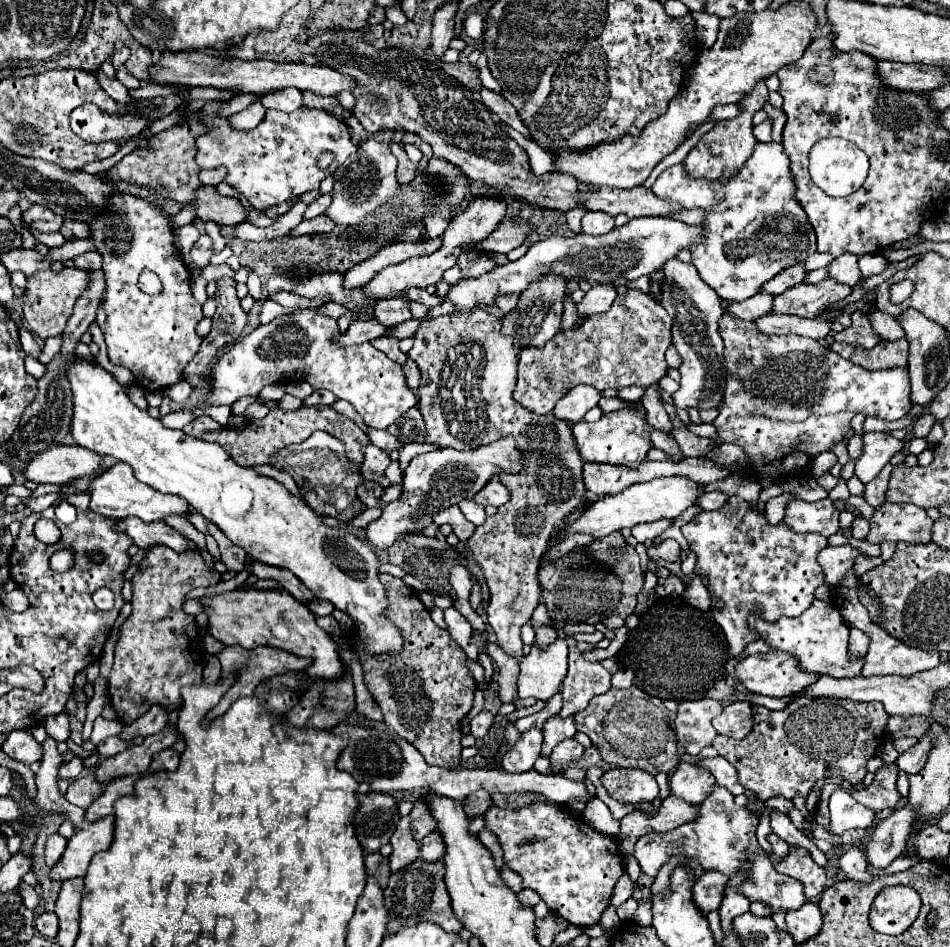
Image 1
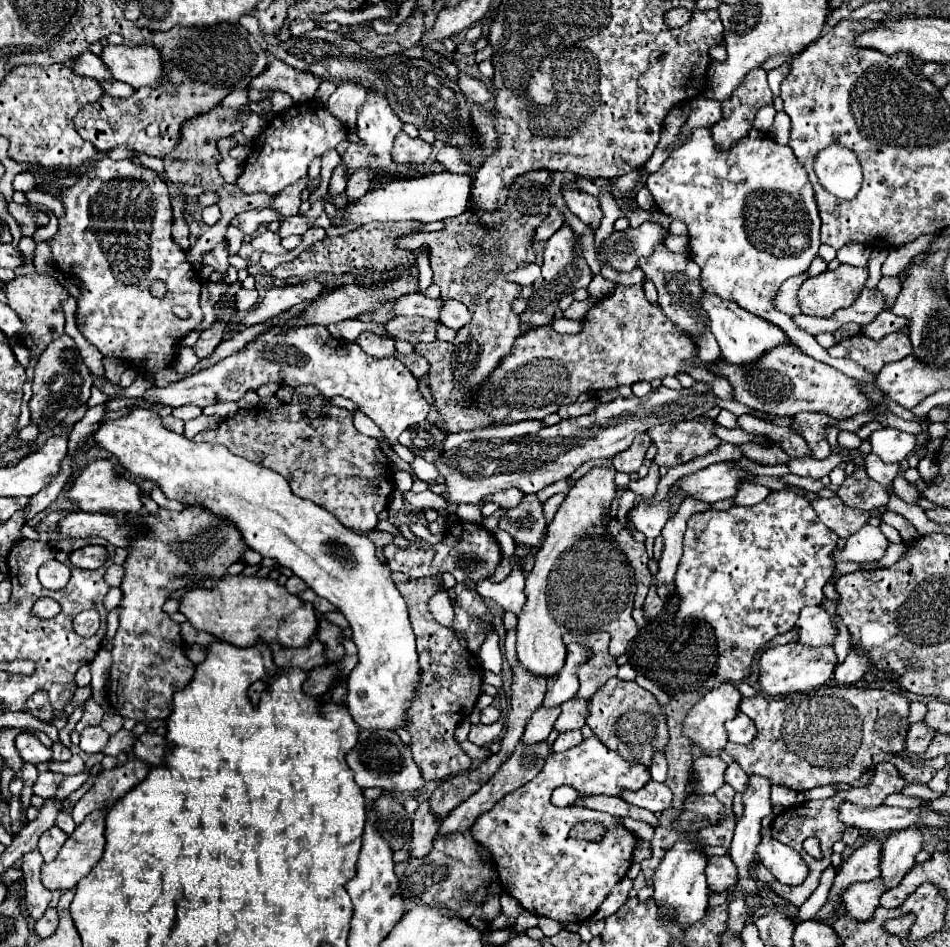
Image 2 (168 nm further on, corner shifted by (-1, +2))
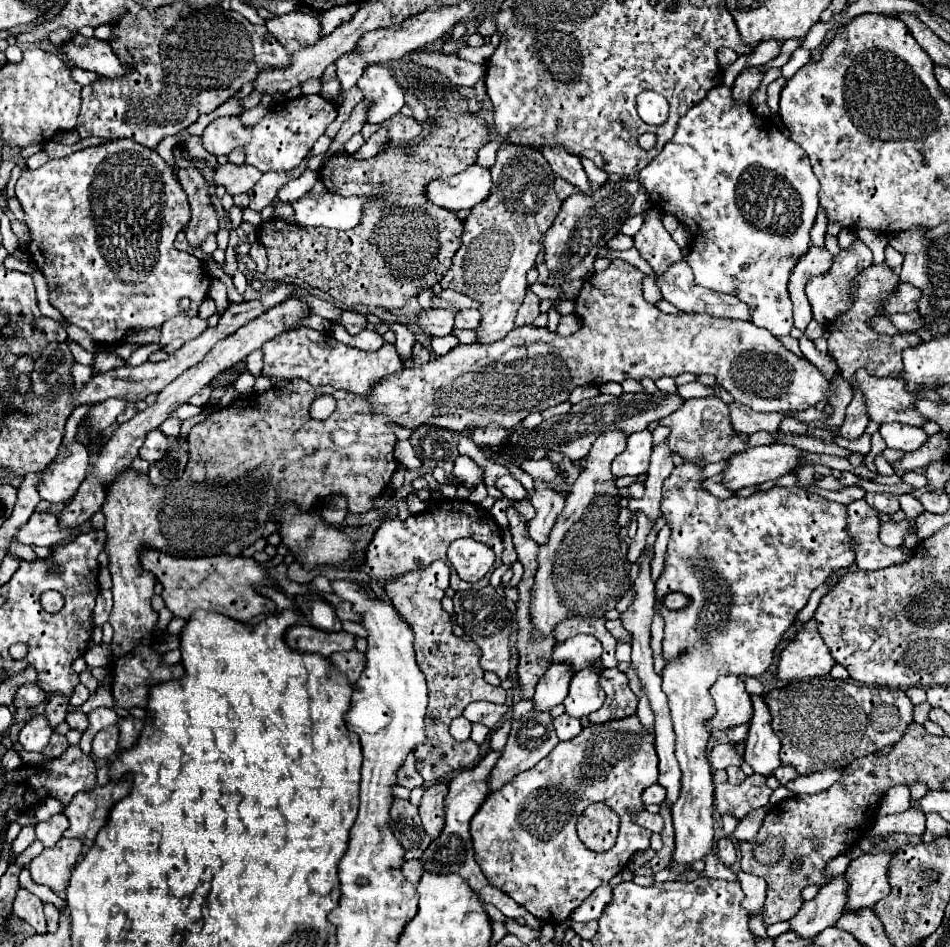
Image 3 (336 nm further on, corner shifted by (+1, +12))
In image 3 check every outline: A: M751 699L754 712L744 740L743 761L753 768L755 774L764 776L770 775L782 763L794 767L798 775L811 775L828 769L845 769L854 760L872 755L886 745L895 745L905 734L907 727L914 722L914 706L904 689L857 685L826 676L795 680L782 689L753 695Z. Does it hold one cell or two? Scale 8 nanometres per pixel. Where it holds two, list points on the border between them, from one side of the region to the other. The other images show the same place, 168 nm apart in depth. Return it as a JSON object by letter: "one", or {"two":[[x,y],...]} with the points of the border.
{"A":{"two":[[760,695],[770,716],[770,727],[779,739],[779,760],[781,763]]}}

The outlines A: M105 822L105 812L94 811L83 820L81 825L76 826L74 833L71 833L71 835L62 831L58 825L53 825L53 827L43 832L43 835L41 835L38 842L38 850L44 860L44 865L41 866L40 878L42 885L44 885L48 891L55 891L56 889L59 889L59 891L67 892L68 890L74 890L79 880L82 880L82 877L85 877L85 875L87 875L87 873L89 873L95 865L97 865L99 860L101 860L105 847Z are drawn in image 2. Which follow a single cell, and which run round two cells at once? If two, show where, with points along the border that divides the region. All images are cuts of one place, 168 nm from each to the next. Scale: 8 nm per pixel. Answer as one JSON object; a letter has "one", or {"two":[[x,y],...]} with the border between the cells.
{"A":{"two":[[69,835],[56,854],[56,857],[53,860],[44,862]]}}

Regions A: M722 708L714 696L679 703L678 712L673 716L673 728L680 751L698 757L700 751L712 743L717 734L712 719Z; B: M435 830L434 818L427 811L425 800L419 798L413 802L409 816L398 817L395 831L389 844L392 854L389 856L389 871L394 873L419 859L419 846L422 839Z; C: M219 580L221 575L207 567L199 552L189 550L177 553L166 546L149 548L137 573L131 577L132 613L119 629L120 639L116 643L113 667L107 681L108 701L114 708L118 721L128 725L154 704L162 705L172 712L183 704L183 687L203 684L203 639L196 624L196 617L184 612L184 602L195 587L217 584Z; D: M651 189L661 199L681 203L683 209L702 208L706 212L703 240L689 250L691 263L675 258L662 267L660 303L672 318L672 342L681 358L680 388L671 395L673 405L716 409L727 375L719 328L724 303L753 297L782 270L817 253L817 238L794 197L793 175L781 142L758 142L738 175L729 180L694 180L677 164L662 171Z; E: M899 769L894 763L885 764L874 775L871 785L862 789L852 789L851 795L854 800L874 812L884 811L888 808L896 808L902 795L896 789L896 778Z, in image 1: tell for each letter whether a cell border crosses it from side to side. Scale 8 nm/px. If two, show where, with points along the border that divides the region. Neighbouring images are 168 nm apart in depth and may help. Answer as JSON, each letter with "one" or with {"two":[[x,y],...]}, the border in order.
{"A":"one","B":{"two":[[409,816],[410,833],[419,844]]},"C":"one","D":{"two":[[691,261],[701,278],[724,302]]},"E":"one"}

